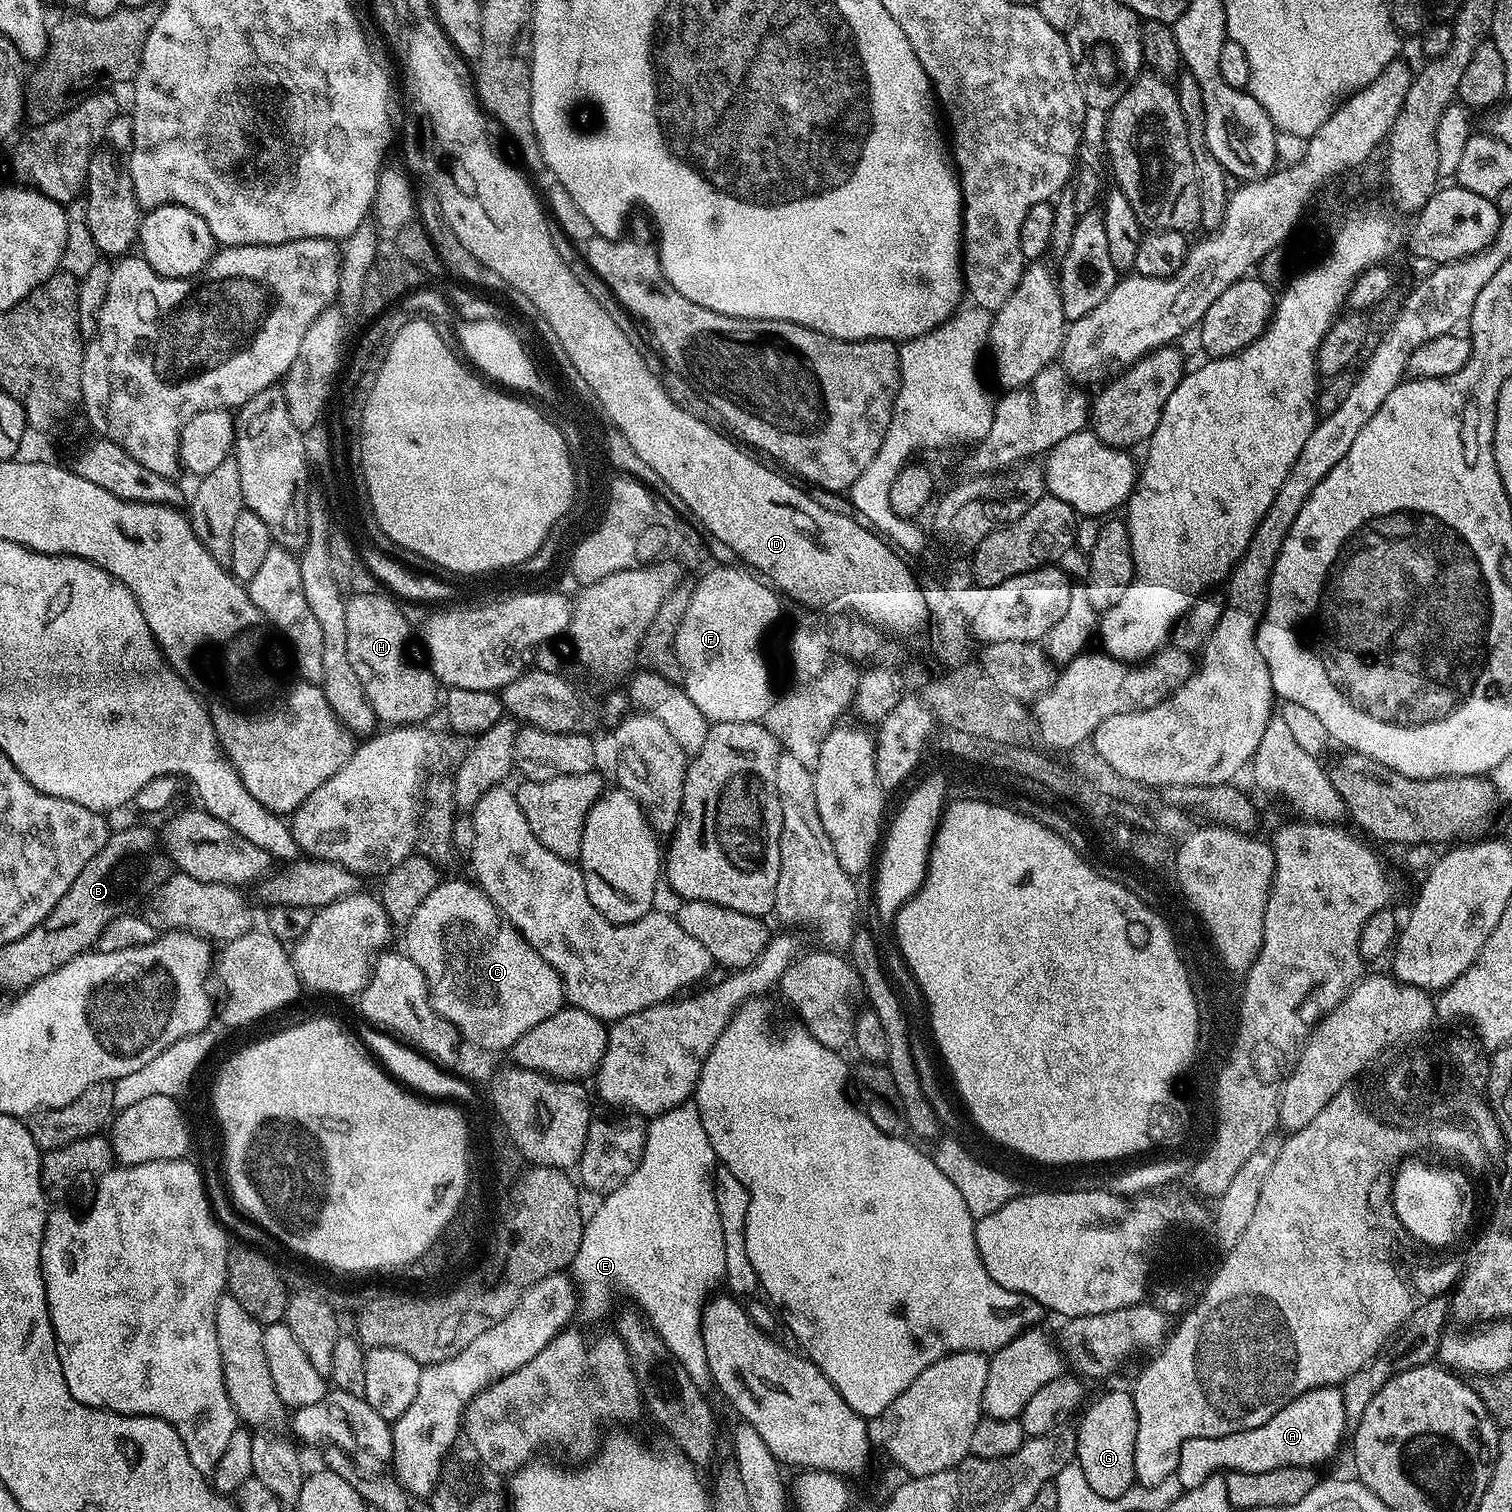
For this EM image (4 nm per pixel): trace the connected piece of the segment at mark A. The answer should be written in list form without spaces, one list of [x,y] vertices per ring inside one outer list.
[[[1333,1386],[1331,1388],[1315,1388],[1314,1390],[1310,1390],[1306,1394],[1302,1394],[1298,1398],[1294,1398],[1290,1401],[1286,1406],[1282,1406],[1282,1410],[1278,1410],[1278,1414],[1274,1414],[1274,1418],[1270,1418],[1270,1422],[1266,1422],[1262,1426],[1254,1426],[1254,1430],[1242,1430],[1238,1434],[1226,1434],[1222,1438],[1190,1438],[1186,1442],[1182,1442],[1182,1450],[1178,1454],[1178,1466],[1176,1467],[1176,1475],[1174,1477],[1177,1484],[1180,1485],[1181,1489],[1187,1490],[1189,1488],[1196,1488],[1198,1487],[1202,1482],[1206,1482],[1210,1477],[1215,1476],[1217,1474],[1223,1473],[1225,1470],[1228,1472],[1269,1472],[1270,1470],[1278,1470],[1279,1468],[1311,1468],[1313,1466],[1320,1466],[1320,1463],[1323,1462],[1323,1460],[1328,1460],[1331,1458],[1332,1455],[1335,1454],[1336,1451],[1340,1448],[1340,1443],[1345,1443],[1346,1440],[1346,1432],[1344,1436],[1344,1427],[1349,1423],[1348,1419],[1346,1418],[1346,1410],[1344,1409],[1344,1394],[1343,1391],[1339,1387]]]

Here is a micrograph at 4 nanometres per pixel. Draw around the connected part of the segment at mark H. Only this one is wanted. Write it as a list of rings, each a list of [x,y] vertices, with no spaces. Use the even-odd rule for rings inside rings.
[[[378,591],[374,594],[352,594],[344,601],[346,606],[346,650],[350,658],[350,666],[354,666],[354,674],[358,674],[358,682],[362,682],[362,690],[374,710],[377,721],[384,726],[420,726],[431,718],[442,704],[442,685],[436,679],[432,669],[423,663],[415,664],[408,657],[408,639],[412,636],[412,628],[391,595]]]

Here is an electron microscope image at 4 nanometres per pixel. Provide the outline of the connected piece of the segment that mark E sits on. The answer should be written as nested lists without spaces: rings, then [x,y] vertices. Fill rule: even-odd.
[[[695,1103],[679,1104],[674,1110],[663,1112],[661,1116],[653,1116],[647,1121],[644,1153],[634,1170],[634,1174],[630,1174],[630,1178],[626,1178],[626,1182],[622,1182],[622,1186],[618,1186],[618,1190],[614,1190],[609,1196],[603,1197],[599,1203],[596,1213],[592,1217],[590,1215],[587,1217],[582,1242],[578,1246],[578,1254],[572,1259],[570,1265],[570,1276],[578,1293],[579,1311],[581,1313],[584,1311],[590,1319],[596,1320],[599,1316],[607,1314],[608,1307],[612,1304],[612,1292],[621,1292],[622,1295],[629,1296],[637,1304],[635,1307],[642,1313],[643,1319],[651,1324],[653,1330],[662,1338],[662,1342],[668,1347],[671,1356],[686,1370],[686,1374],[690,1374],[692,1381],[701,1390],[707,1389],[712,1375],[706,1362],[706,1346],[702,1342],[702,1330],[700,1329],[704,1305],[709,1297],[717,1291],[716,1283],[723,1276],[725,1282],[728,1283],[727,1291],[737,1298],[751,1297],[755,1293],[752,1291],[757,1291],[758,1281],[754,1274],[754,1266],[750,1266],[750,1254],[746,1254],[746,1210],[750,1210],[750,1194],[746,1190],[746,1186],[742,1186],[742,1182],[738,1182],[738,1178],[734,1178],[734,1174],[730,1174],[728,1168],[718,1167],[716,1155],[710,1146],[710,1138],[706,1138],[706,1130],[702,1126],[702,1118],[698,1114]],[[715,1168],[718,1169],[716,1185],[712,1188],[712,1171]]]

